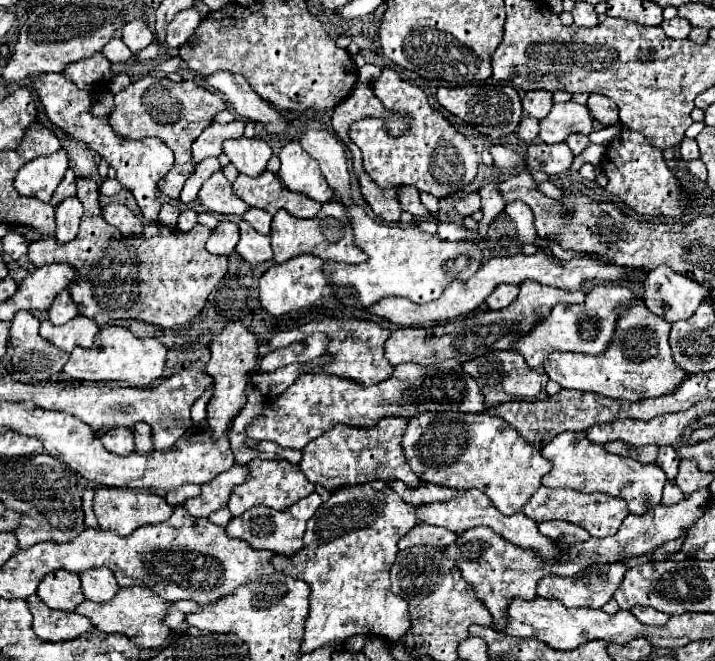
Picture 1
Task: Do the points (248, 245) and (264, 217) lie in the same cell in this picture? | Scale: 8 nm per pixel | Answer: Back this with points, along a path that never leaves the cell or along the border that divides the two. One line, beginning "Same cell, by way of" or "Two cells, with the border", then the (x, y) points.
Two cells, with the border (241, 220), (244, 220), (246, 221), (246, 223), (249, 223), (256, 231), (259, 231), (260, 233), (270, 234)

